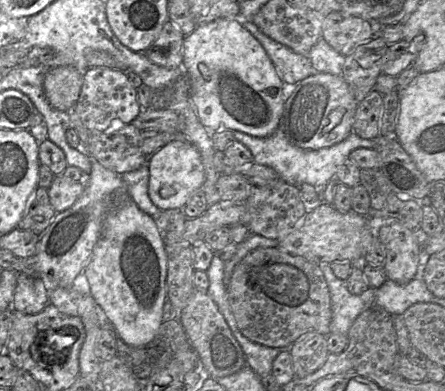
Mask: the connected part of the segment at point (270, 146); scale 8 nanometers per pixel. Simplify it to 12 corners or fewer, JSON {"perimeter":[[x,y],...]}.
{"perimeter":[[279,127],[266,137],[233,131],[255,163],[294,186],[323,187],[357,148],[351,132],[330,147],[293,146]]}

